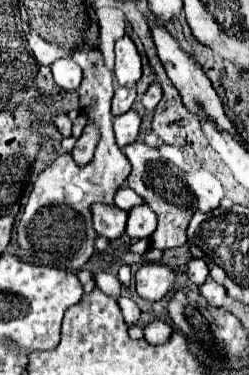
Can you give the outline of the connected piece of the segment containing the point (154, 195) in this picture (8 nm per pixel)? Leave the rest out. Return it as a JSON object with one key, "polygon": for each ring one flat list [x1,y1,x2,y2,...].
{"polygon":[[137,143,125,147,125,155,131,161,131,175,127,177,127,185,143,197,143,201,155,211,159,225,155,233,151,235,151,247,155,249,171,249,181,247,187,241,187,223,191,221,191,215,197,211,197,199,193,191,189,189,183,171,161,157,161,153,155,147]]}

